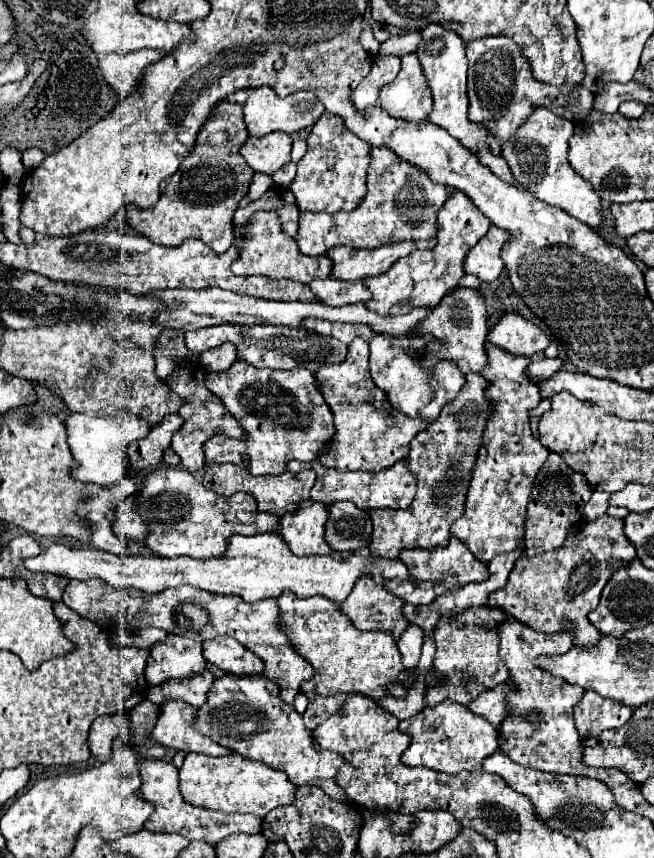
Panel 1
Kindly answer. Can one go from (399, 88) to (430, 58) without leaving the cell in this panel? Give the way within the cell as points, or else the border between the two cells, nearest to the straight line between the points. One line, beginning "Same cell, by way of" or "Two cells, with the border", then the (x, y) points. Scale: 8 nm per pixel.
Two cells, with the border (416, 52), (423, 69), (423, 74), (429, 83), (433, 99), (433, 109), (430, 113), (429, 121)

